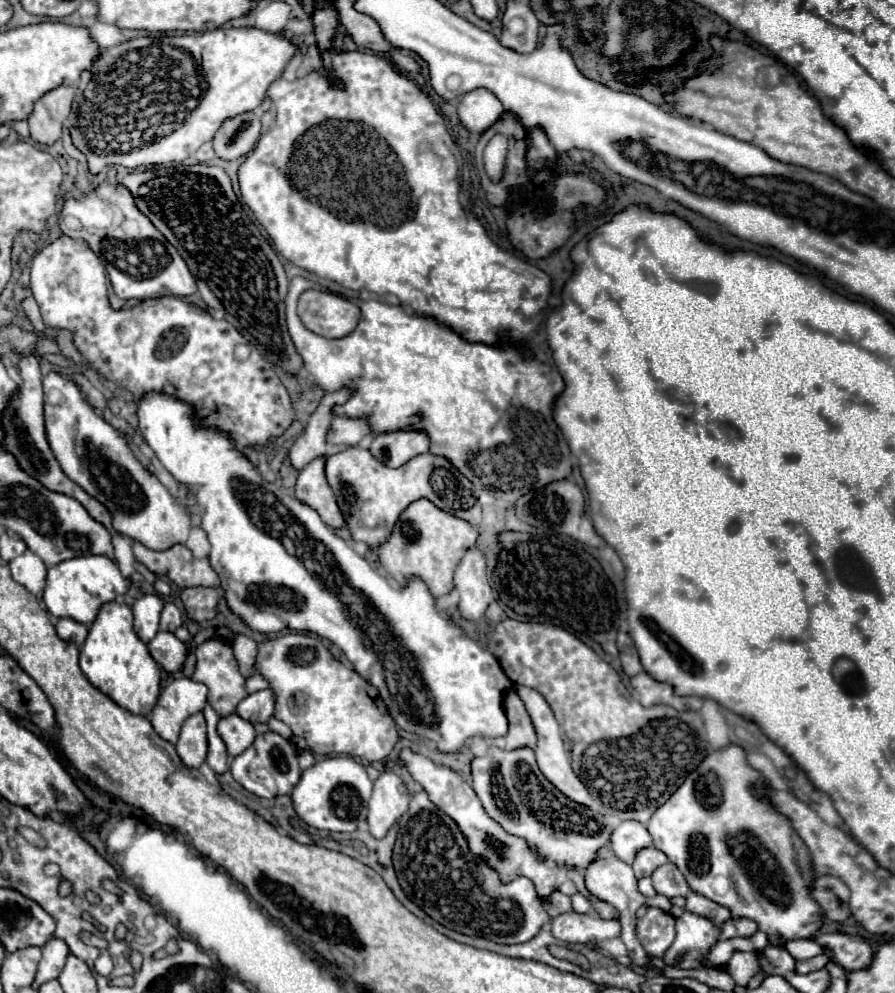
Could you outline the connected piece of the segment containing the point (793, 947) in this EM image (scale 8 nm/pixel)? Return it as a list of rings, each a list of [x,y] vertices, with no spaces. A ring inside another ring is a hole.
[[[792,939],[784,945],[784,949],[796,959],[796,961],[806,961],[818,953],[822,953],[824,949],[820,949],[820,945],[814,939]]]

